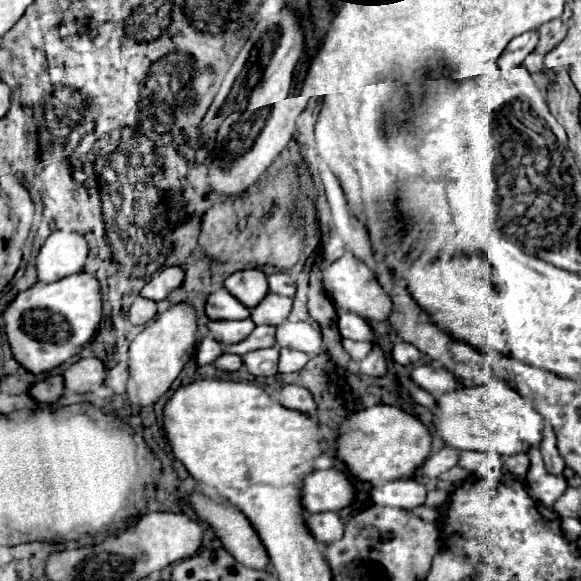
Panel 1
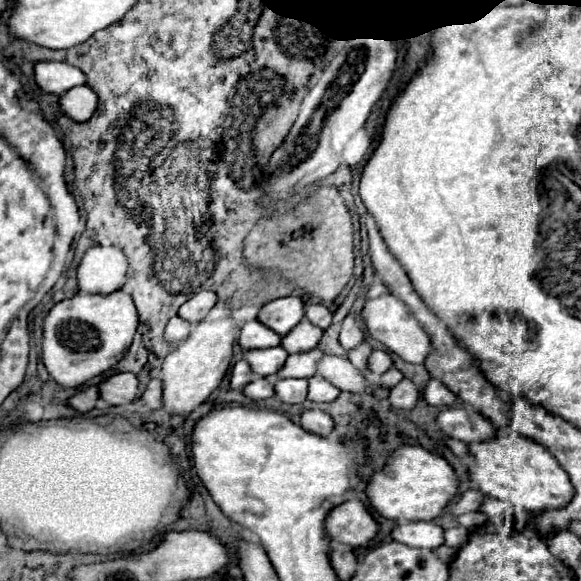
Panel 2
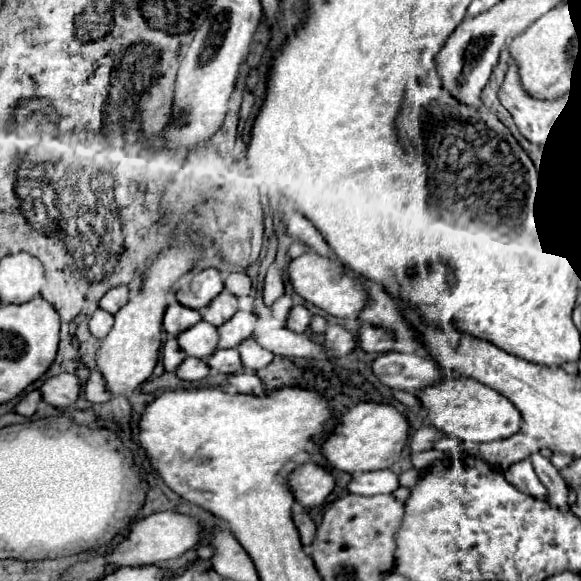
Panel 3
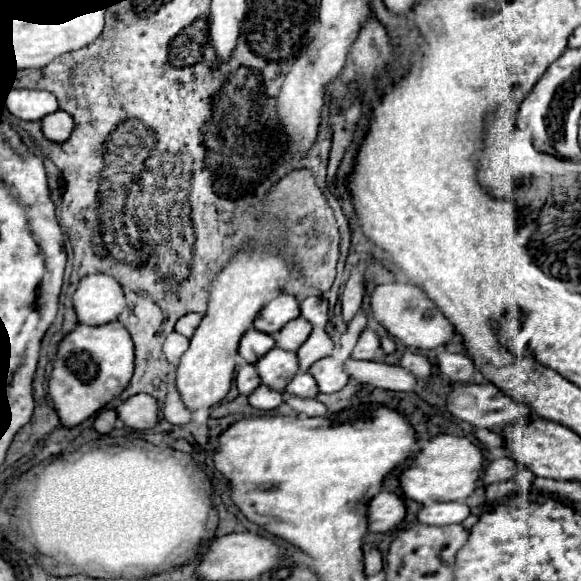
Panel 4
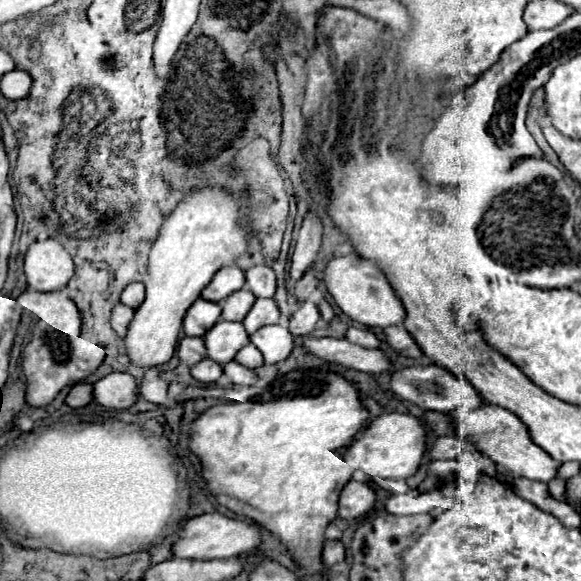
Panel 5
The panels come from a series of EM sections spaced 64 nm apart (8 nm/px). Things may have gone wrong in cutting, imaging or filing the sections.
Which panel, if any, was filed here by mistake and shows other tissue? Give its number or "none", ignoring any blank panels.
none

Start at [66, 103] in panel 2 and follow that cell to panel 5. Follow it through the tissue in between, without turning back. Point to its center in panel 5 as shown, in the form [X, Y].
[17, 84]

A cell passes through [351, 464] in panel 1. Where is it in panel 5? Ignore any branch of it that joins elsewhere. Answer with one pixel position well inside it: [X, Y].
[392, 447]

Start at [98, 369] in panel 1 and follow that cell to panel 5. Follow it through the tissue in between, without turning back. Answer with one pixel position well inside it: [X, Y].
[119, 391]

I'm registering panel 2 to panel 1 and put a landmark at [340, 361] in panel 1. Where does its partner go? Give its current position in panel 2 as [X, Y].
[368, 396]

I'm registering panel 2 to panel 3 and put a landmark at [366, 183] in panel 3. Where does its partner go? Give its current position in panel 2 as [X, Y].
[475, 239]

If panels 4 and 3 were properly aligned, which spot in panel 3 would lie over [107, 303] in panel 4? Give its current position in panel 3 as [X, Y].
[32, 284]

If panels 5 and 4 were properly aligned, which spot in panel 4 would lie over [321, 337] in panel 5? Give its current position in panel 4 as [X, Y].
[378, 363]

